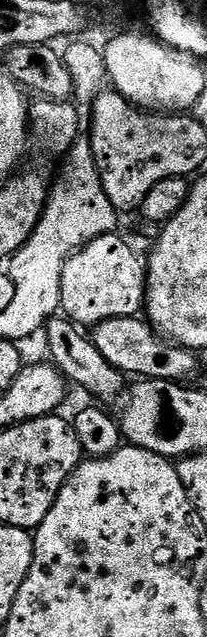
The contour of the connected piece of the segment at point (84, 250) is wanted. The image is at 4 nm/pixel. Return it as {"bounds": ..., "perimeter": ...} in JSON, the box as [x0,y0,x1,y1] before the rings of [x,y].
{"bounds":[60,233,146,327],"perimeter":[[[107,233],[106,235],[102,235],[98,239],[94,239],[93,241],[88,242],[88,244],[81,247],[81,249],[77,249],[75,253],[73,253],[72,258],[66,263],[66,267],[62,271],[62,299],[60,300],[60,308],[62,310],[63,316],[67,317],[69,321],[76,322],[77,326],[85,327],[84,325],[88,325],[87,327],[95,327],[97,325],[101,325],[103,321],[106,319],[118,319],[119,317],[135,317],[137,314],[141,312],[145,308],[146,305],[146,265],[142,260],[140,261],[140,257],[135,253],[134,250],[131,249],[130,246],[127,245],[126,242],[120,238],[120,235],[116,233]]]}

